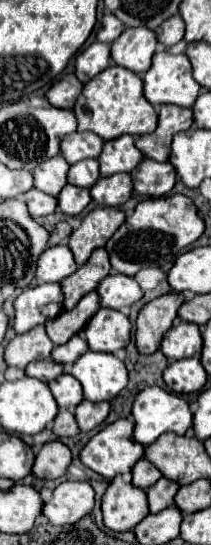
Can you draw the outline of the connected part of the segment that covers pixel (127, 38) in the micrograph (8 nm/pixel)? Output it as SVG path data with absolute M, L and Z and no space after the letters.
M126 28L118 40L112 42L112 60L118 64L118 66L124 66L136 74L146 74L146 70L150 68L152 64L152 56L156 52L156 34L152 30L146 30L146 28Z

